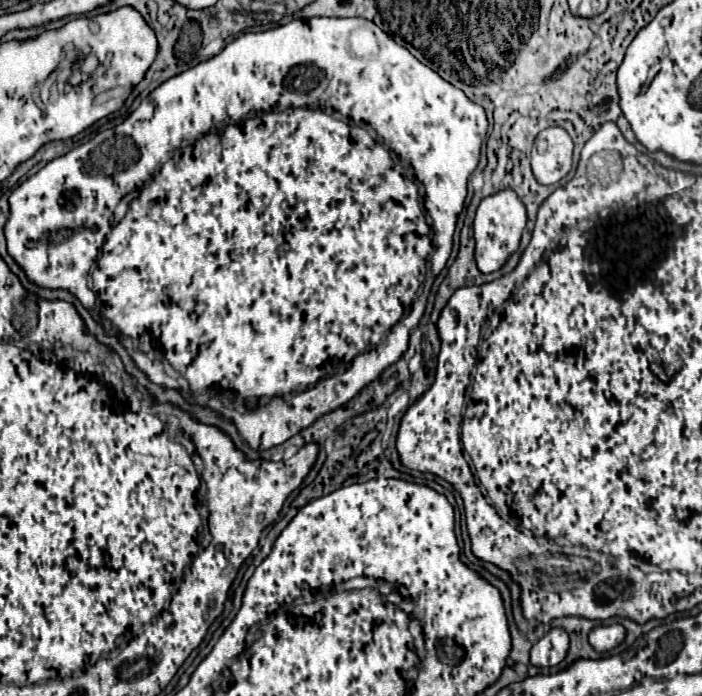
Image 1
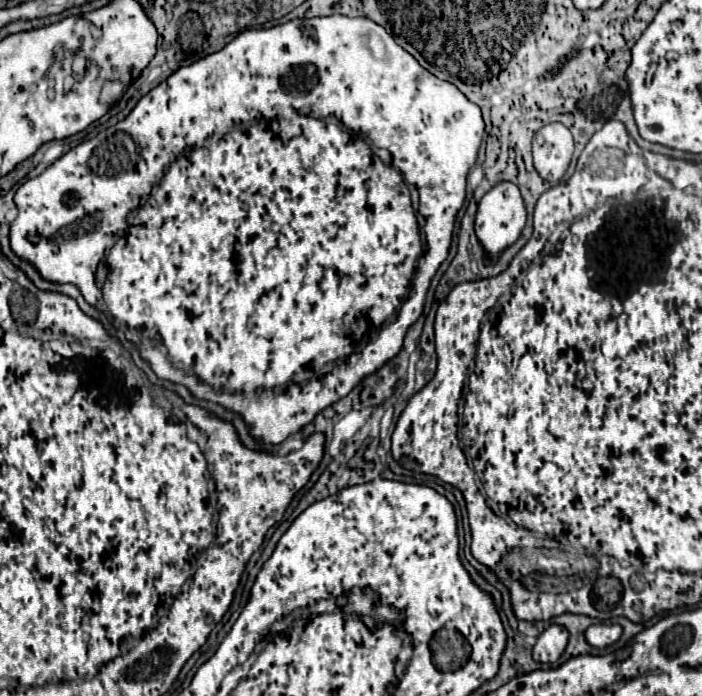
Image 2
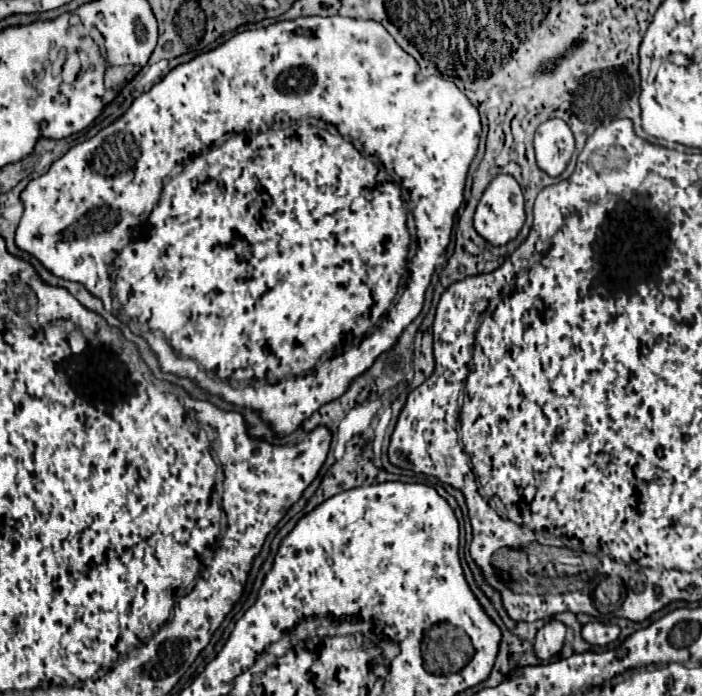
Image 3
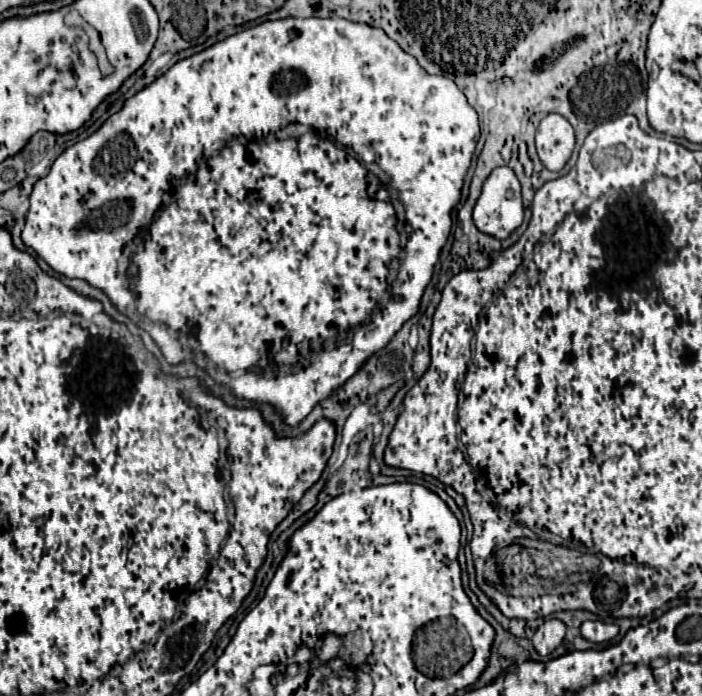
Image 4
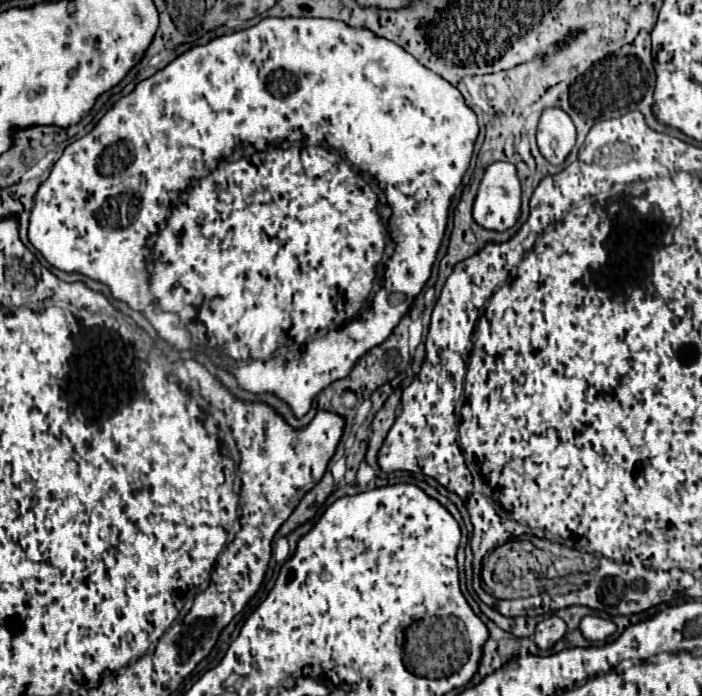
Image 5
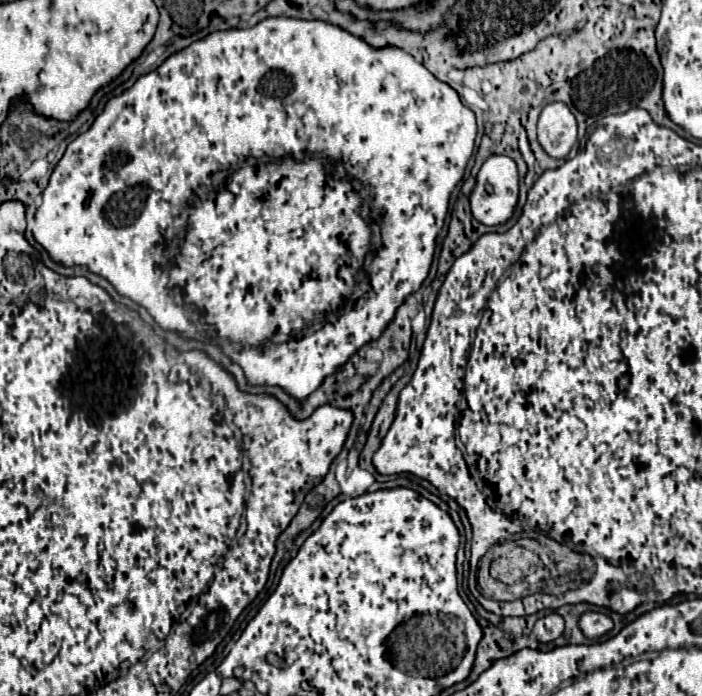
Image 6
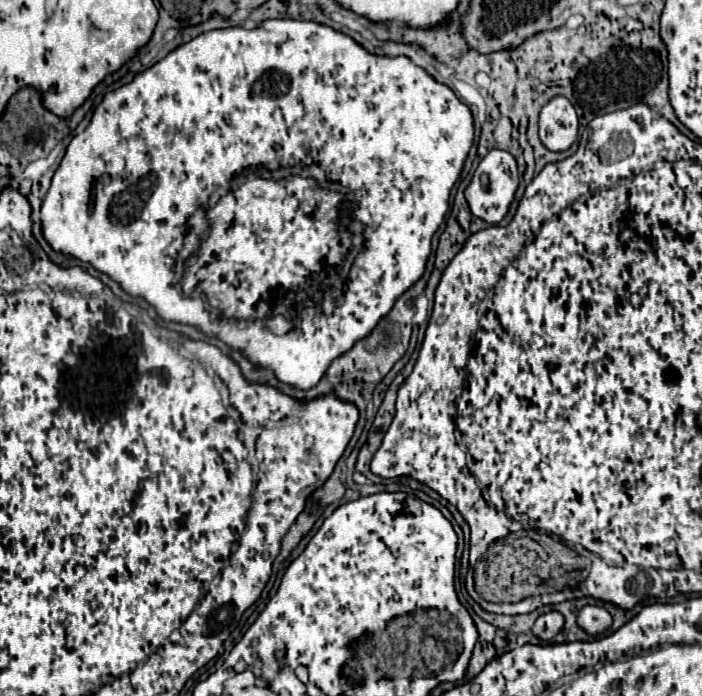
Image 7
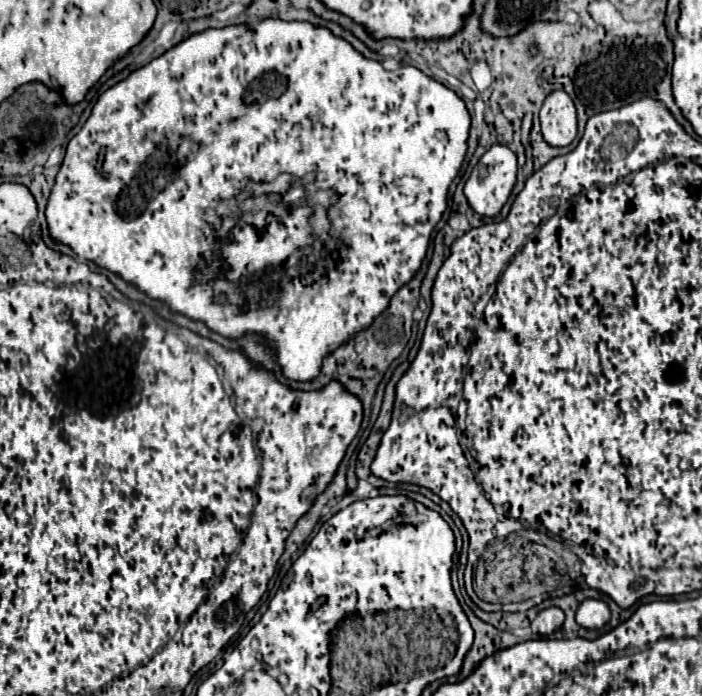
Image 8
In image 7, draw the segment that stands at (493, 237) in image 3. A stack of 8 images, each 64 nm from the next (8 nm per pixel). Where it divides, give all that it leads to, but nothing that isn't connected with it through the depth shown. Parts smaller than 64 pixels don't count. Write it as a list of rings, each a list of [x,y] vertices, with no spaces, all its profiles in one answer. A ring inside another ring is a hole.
[[[492,150],[478,164],[470,186],[466,188],[466,200],[474,216],[478,216],[488,224],[498,224],[508,214],[516,190],[518,190],[518,168],[514,156],[504,150]]]

